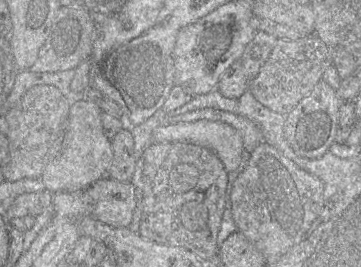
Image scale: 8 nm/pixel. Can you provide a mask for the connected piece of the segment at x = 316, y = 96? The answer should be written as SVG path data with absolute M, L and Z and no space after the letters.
M321 80L309 95L285 116L284 135L293 151L306 158L319 158L329 151L340 135L339 108L341 100L328 83Z

